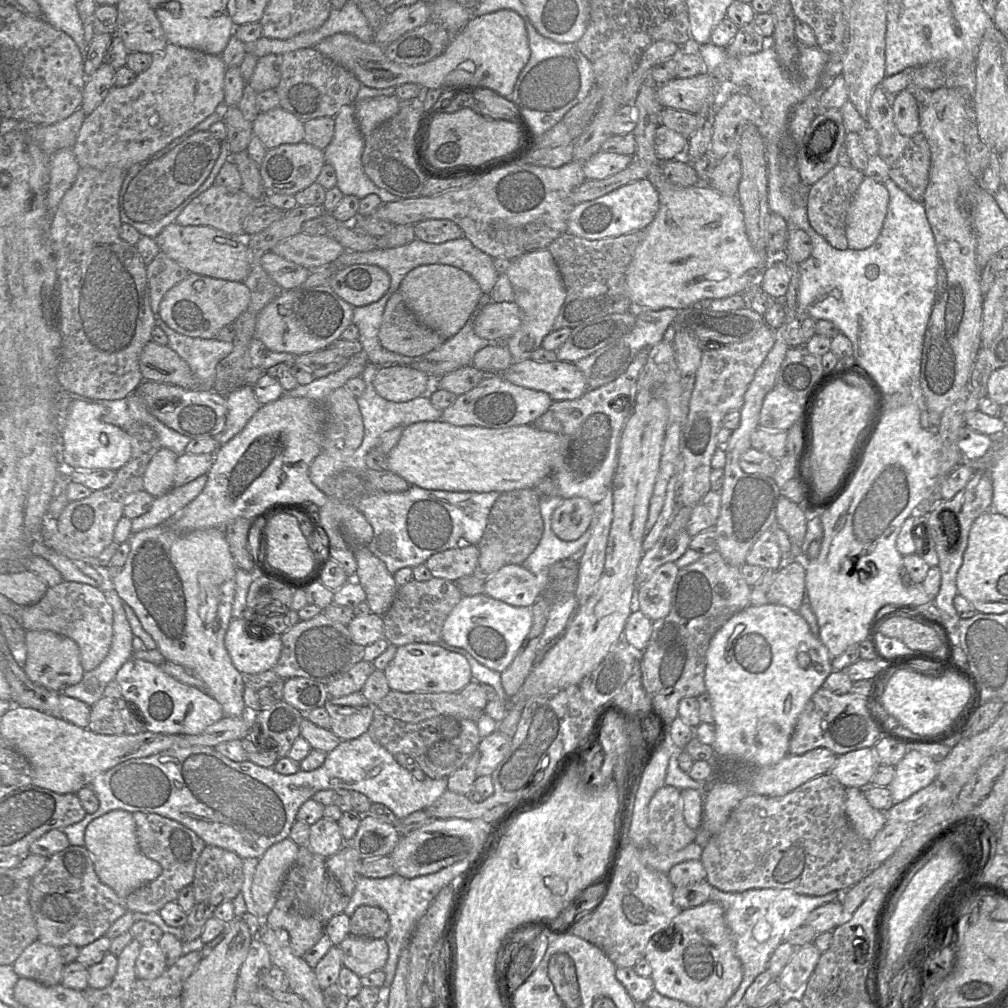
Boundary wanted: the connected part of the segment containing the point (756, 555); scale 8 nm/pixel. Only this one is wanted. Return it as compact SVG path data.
M767 530L754 543L746 556L746 563L773 570L782 567L784 559L773 530Z

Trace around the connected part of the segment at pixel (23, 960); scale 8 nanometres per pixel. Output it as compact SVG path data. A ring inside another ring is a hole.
M39 940L27 946L13 963L20 978L32 979L45 986L61 983L64 966L59 949Z

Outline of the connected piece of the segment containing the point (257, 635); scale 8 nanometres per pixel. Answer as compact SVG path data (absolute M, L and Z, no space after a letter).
M243 617L232 619L229 624L224 643L232 663L242 674L271 670L281 654L281 635L274 631L257 632L249 625Z

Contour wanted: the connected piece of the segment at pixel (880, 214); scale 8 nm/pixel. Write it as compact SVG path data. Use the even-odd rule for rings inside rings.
M864 177L846 214L848 248L863 250L874 243L881 232L888 204L889 193L884 183Z

